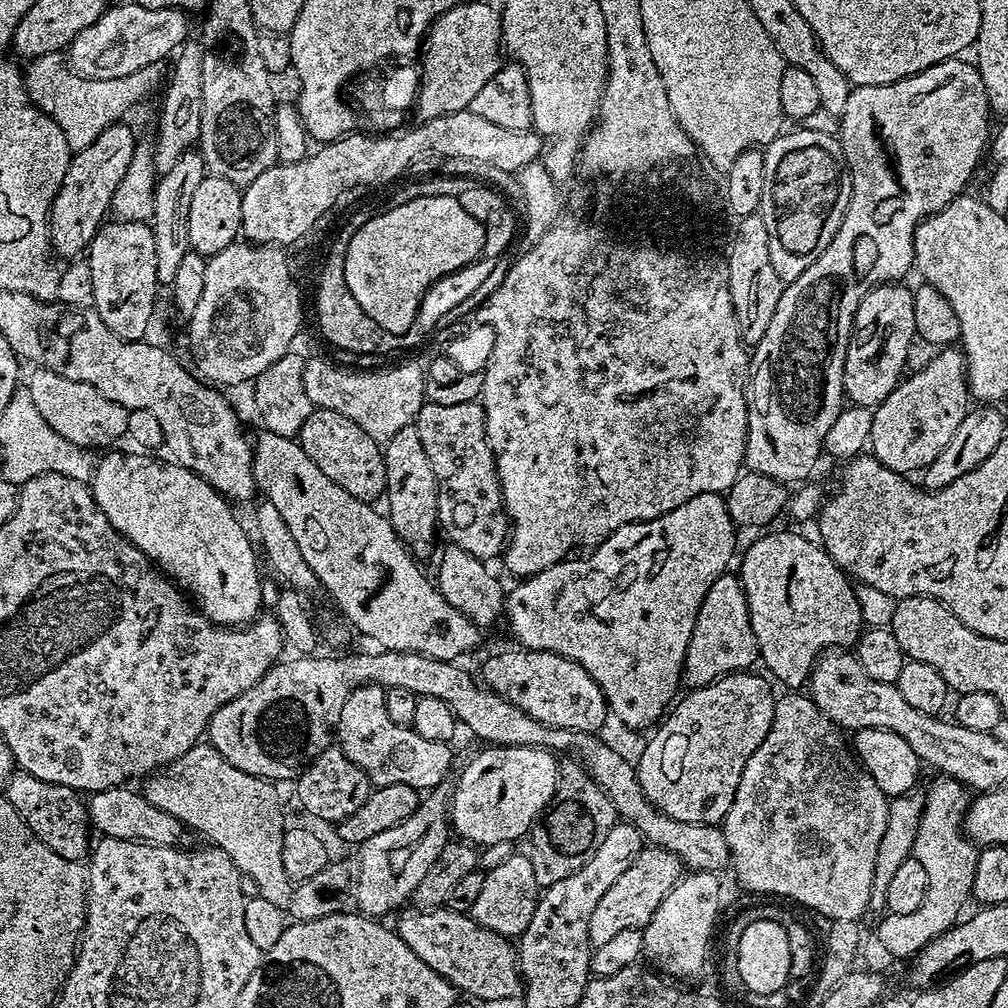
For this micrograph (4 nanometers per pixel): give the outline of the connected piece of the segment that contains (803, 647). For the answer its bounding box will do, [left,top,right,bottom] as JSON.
[738,530,866,690]

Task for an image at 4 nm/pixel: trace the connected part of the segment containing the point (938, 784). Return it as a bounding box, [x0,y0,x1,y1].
[876,775,978,961]

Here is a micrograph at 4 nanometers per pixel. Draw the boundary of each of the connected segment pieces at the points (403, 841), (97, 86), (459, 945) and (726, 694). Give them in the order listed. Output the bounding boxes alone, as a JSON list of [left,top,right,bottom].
[[354,782,453,918],[24,52,153,152],[395,907,521,1000],[634,670,776,825]]

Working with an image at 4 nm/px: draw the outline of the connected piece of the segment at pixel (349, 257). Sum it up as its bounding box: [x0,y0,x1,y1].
[346,194,484,334]

